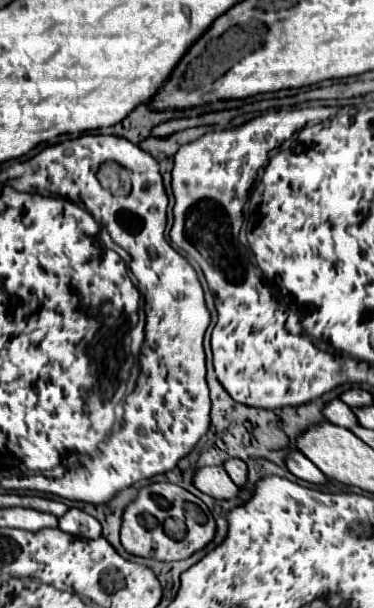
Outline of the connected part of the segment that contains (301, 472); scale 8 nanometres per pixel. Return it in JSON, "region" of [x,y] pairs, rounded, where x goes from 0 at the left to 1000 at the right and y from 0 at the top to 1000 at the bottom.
{"region":[[[781,742],[770,752],[765,752],[765,768],[781,781],[813,788],[813,791],[829,791],[829,794],[845,794],[845,798],[866,798],[877,794],[877,785],[829,758],[818,755],[802,742]]]}

